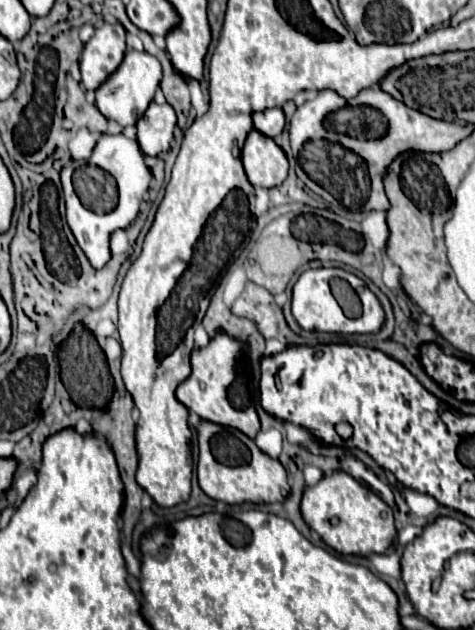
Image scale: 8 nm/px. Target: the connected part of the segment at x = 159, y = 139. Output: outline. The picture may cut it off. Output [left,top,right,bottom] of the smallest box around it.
[136,103,176,157]

